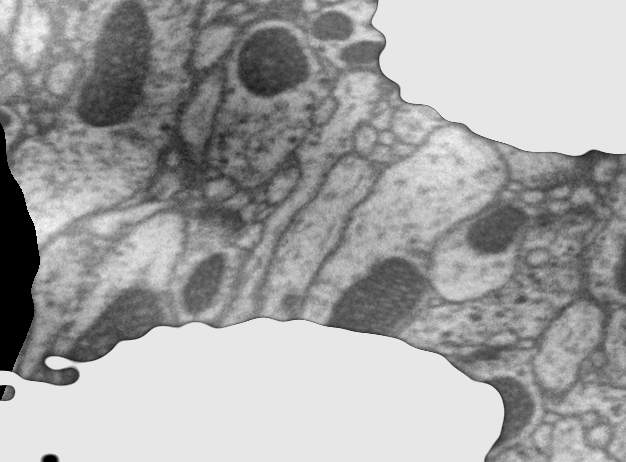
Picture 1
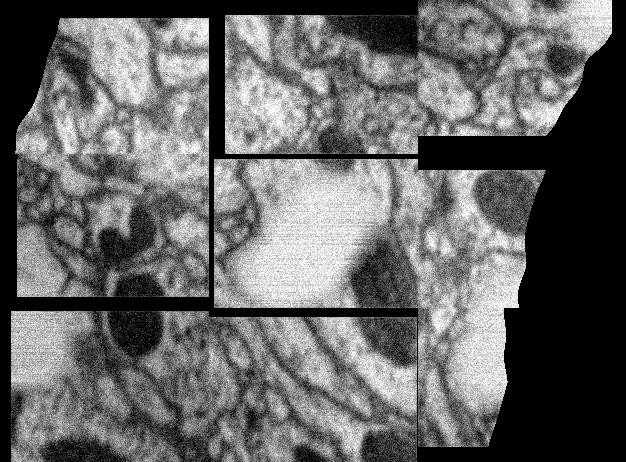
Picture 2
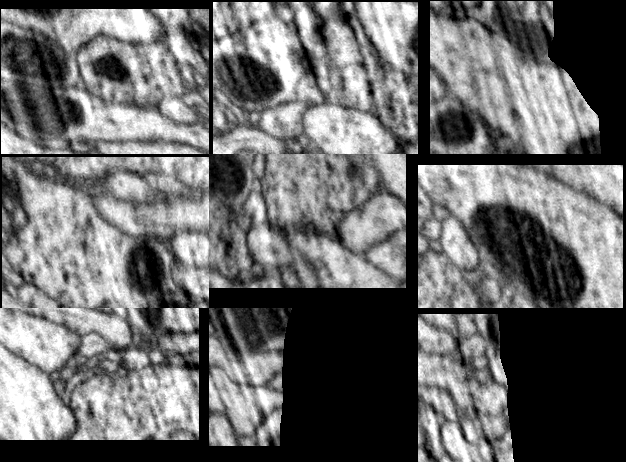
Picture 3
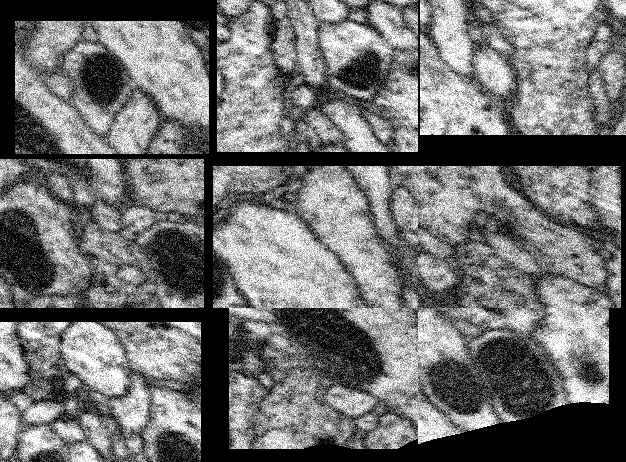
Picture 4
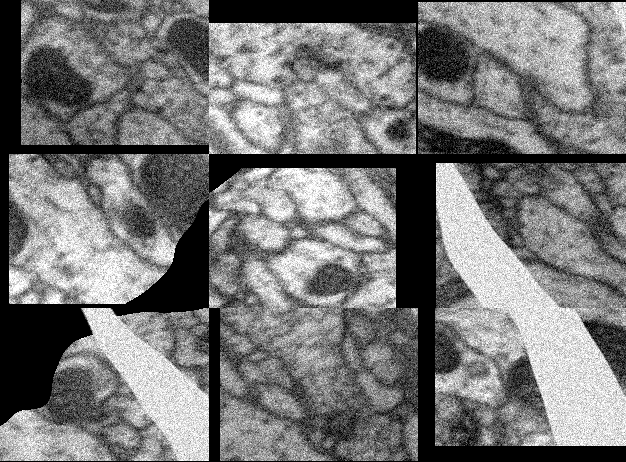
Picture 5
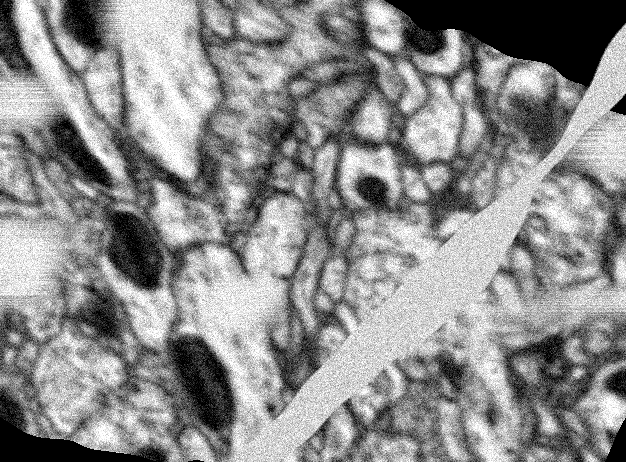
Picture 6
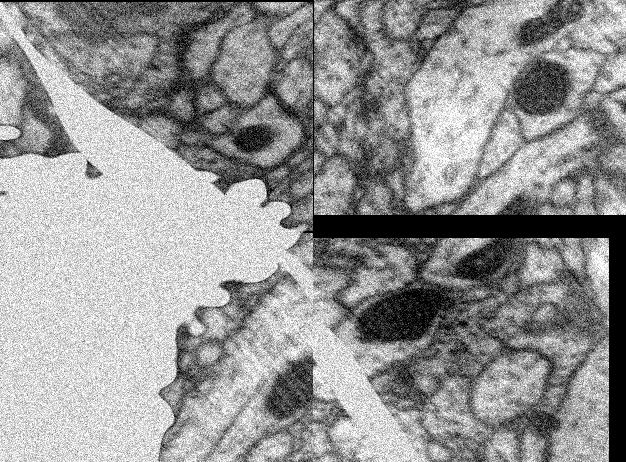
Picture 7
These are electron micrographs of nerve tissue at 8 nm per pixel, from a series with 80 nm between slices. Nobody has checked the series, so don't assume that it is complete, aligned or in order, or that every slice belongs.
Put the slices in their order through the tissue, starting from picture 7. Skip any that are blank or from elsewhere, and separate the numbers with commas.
7, 6, 5, 4, 3, 2, 1

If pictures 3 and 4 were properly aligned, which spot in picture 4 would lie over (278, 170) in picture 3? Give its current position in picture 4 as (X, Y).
(171, 193)

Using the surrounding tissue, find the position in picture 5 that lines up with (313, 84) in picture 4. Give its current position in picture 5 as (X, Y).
(267, 301)

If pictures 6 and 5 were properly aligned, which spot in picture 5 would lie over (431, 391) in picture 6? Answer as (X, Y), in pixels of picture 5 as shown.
(313, 85)

